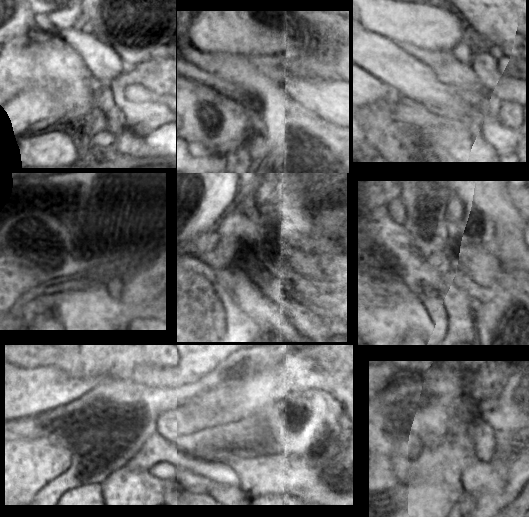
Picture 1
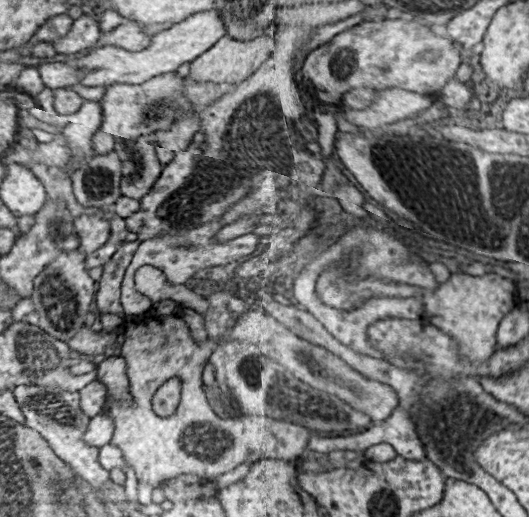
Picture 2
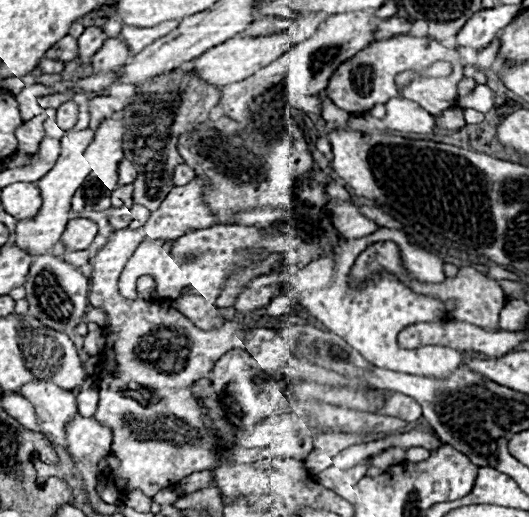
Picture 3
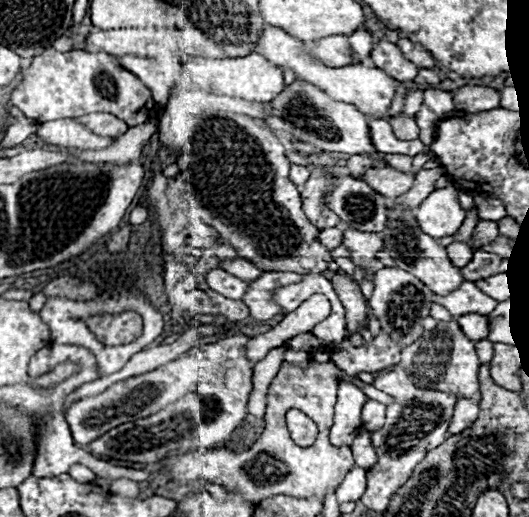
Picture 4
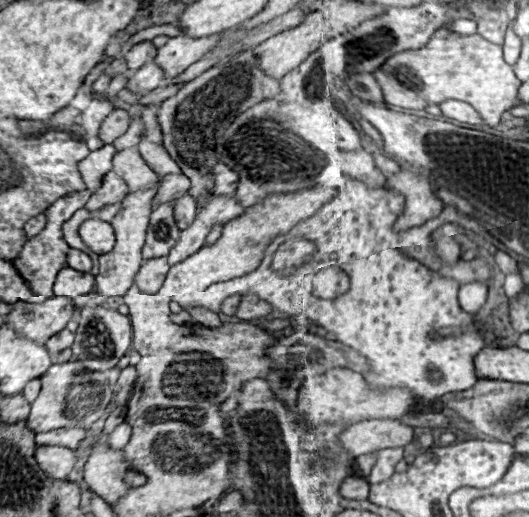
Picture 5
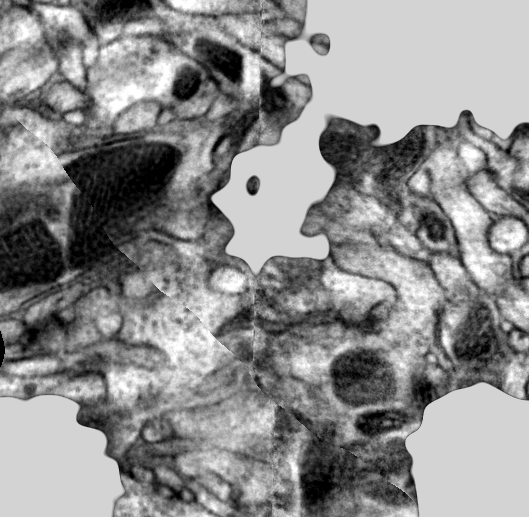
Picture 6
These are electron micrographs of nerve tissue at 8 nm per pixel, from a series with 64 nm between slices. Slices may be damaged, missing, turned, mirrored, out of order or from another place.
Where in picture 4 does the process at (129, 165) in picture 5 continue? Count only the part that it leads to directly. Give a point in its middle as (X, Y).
(381, 134)

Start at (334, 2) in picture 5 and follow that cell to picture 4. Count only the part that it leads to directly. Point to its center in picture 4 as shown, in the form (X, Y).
(253, 78)

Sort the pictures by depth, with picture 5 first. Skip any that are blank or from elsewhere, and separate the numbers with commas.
5, 6, 3, 1, 2, 4

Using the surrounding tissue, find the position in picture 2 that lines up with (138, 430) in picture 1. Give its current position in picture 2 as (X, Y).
(416, 416)

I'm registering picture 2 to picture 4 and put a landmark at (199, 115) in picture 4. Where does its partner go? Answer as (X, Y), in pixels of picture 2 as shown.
(269, 97)

